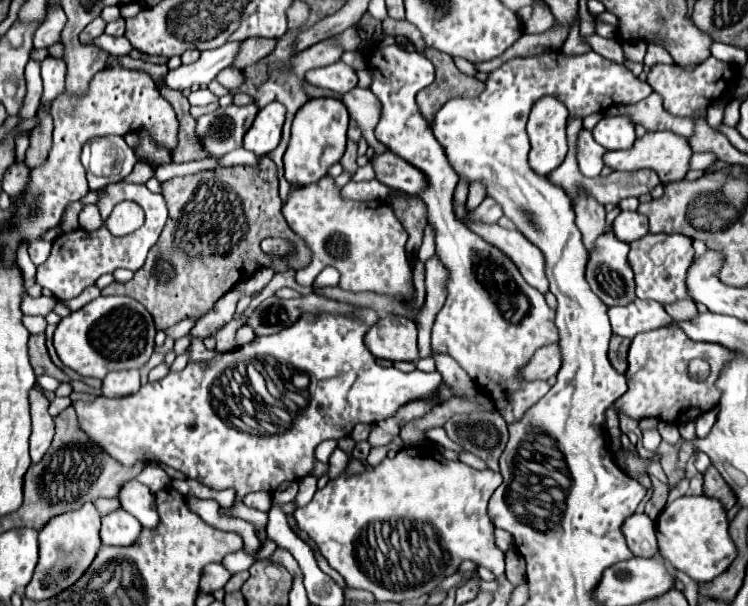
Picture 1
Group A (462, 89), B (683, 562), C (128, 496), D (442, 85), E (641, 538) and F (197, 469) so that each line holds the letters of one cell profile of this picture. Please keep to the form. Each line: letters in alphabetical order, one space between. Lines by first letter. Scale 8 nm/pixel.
A D
B
C
E
F

